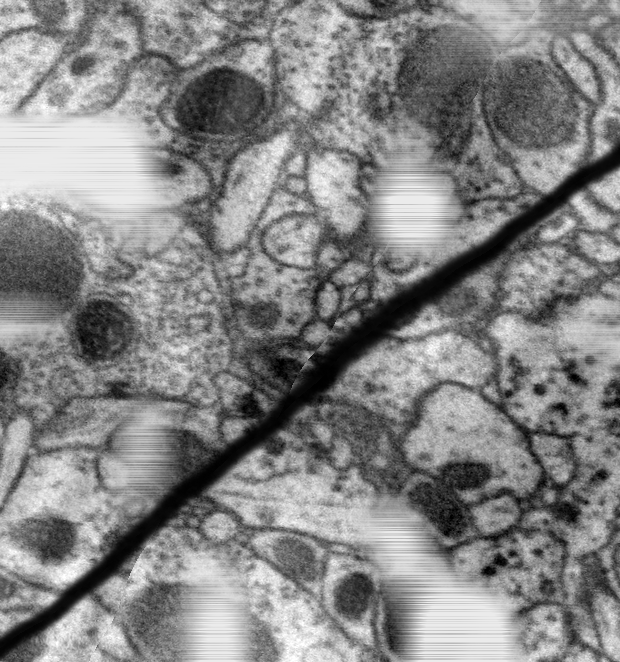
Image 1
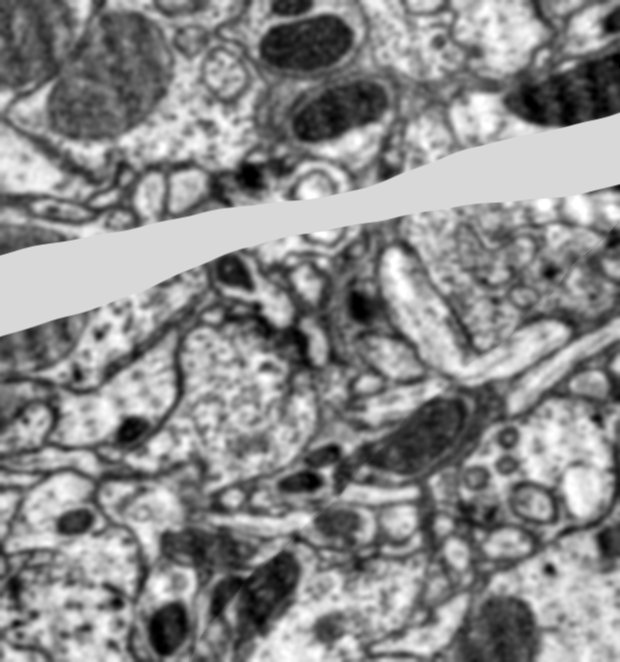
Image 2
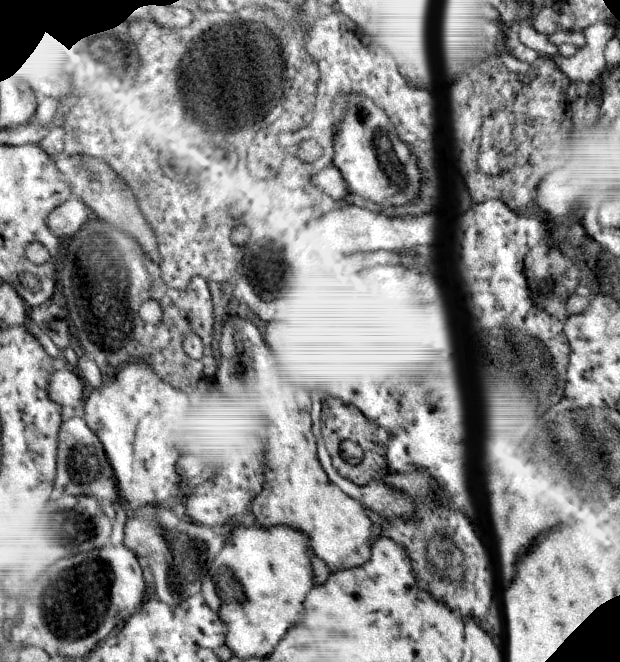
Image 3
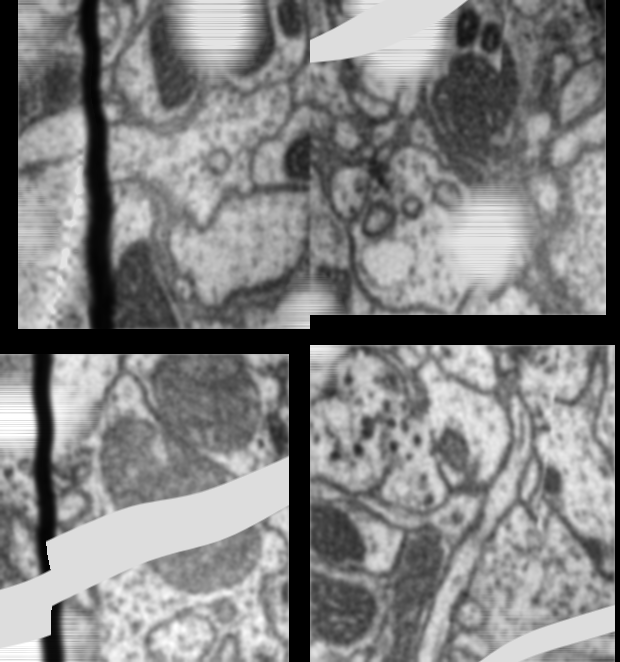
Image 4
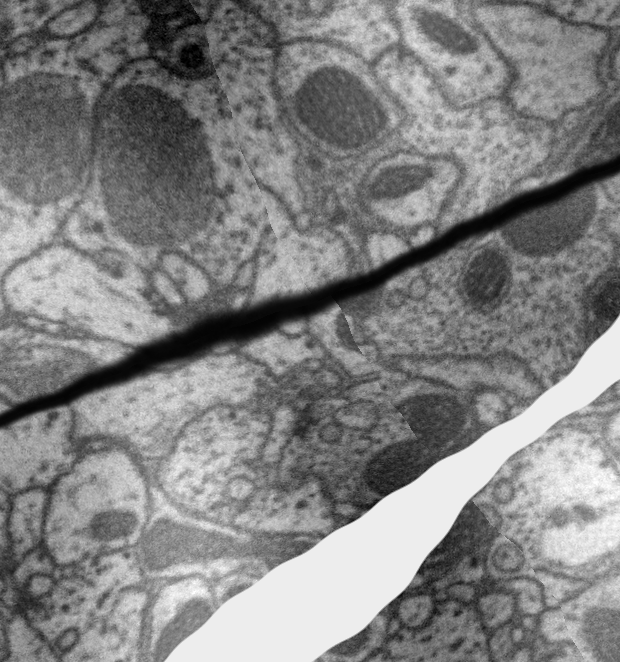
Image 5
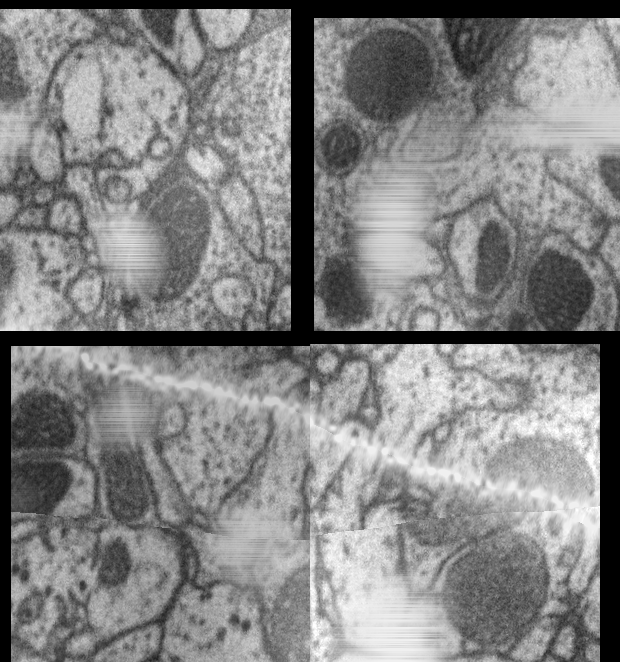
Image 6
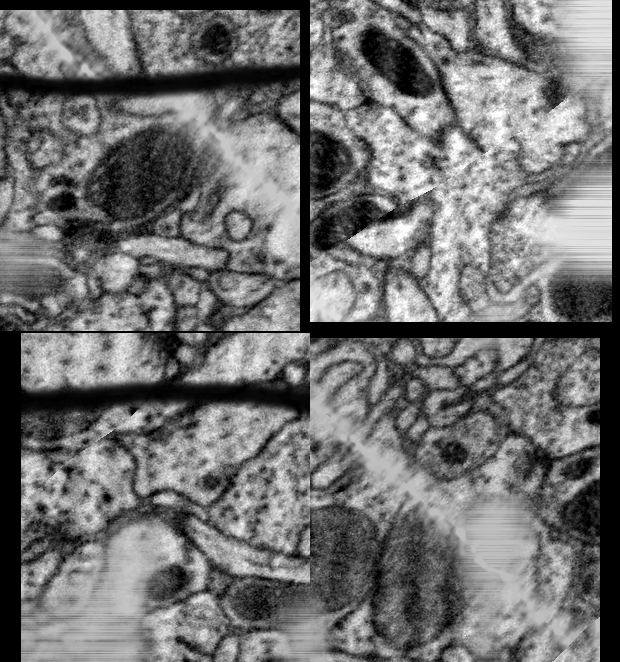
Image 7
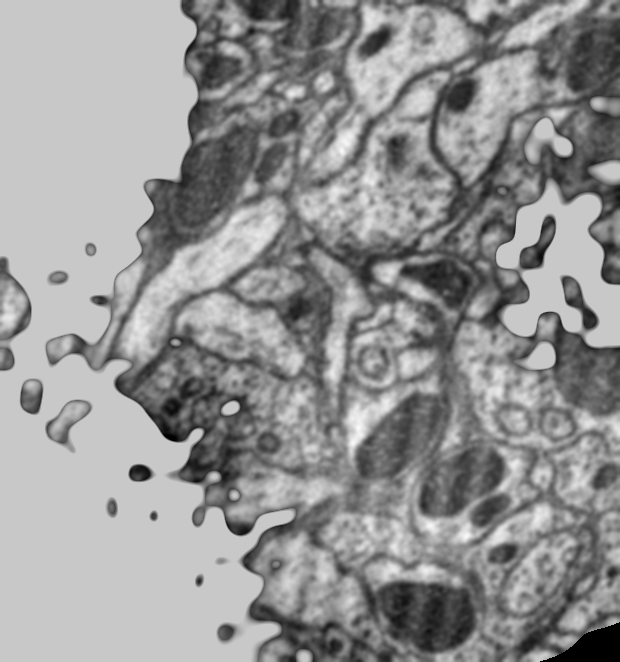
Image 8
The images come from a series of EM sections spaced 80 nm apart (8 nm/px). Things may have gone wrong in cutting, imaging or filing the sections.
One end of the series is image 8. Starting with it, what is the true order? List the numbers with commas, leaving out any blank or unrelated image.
8, 2, 4, 7, 6, 5, 3, 1

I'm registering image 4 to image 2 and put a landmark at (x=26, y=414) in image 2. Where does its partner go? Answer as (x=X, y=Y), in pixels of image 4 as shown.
(x=572, y=361)

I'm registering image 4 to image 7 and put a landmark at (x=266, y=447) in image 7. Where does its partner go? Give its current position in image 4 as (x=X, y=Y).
(x=579, y=554)

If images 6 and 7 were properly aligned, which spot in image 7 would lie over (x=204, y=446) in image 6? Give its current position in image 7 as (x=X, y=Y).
(x=285, y=503)

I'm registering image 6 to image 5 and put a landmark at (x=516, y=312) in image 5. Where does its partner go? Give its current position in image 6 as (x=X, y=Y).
(x=274, y=108)

